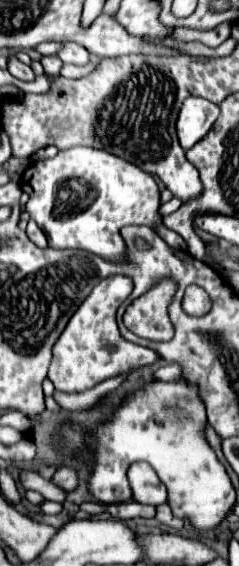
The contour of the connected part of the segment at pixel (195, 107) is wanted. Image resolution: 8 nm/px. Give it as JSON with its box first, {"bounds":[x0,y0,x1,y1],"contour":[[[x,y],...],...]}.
{"bounds":[177,98,219,150],"contour":[[[187,98],[177,118],[177,136],[183,150],[197,144],[219,116],[219,106],[205,98]]]}

